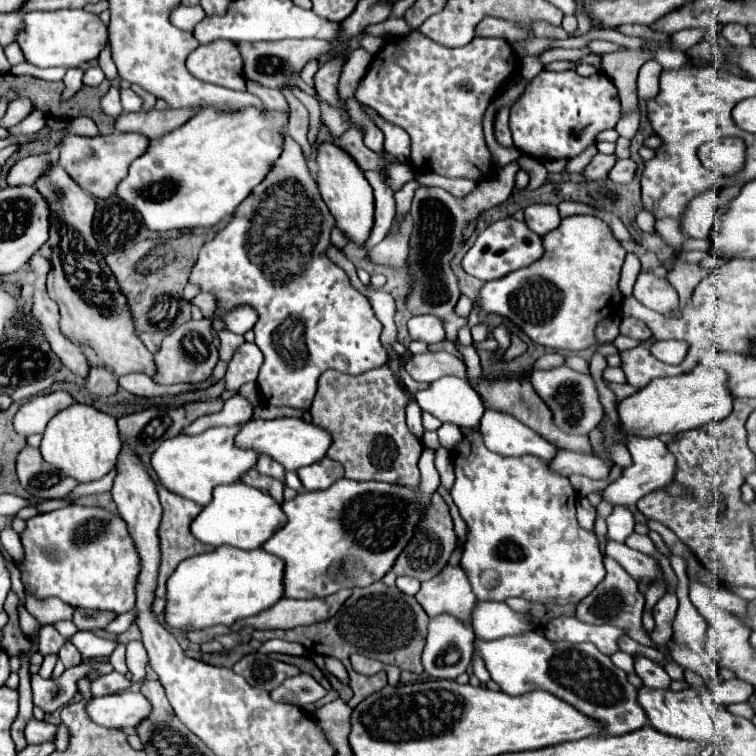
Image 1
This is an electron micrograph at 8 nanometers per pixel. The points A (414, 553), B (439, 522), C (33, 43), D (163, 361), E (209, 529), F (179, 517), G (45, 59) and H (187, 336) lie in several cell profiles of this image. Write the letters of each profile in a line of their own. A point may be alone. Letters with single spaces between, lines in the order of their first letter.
A B
C G
D H
E
F

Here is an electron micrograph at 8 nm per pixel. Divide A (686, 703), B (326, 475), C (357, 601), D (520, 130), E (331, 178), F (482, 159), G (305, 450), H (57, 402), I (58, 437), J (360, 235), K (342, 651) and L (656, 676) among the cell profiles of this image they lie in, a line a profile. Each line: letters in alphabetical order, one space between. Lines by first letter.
A
B
C K
D
E J
F
G
H
I
L

